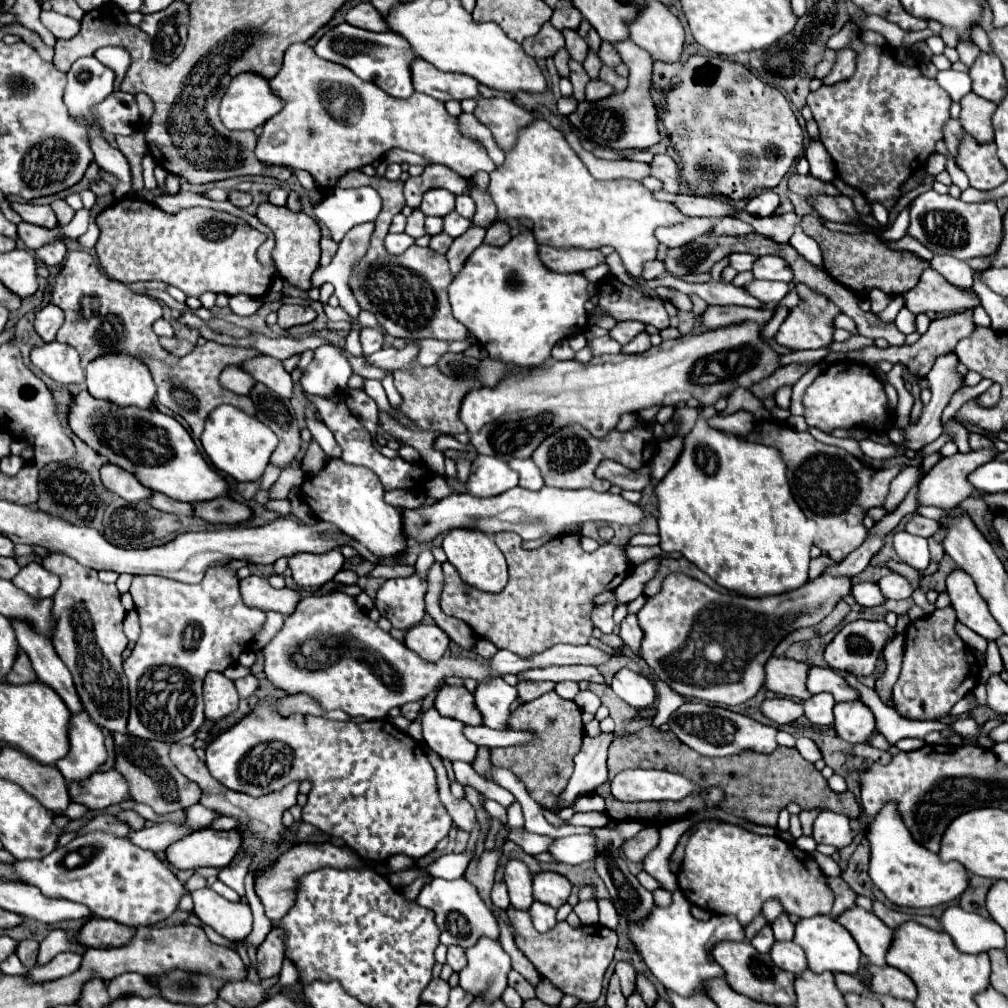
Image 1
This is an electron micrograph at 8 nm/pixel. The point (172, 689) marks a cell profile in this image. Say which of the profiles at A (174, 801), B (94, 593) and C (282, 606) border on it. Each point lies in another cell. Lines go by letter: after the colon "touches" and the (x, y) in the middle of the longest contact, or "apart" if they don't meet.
A: touches (147, 739)
B: touches (128, 694)
C: touches (245, 603)

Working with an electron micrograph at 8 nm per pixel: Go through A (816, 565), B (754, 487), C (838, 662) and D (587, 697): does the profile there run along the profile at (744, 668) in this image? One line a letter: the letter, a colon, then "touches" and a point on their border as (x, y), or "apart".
A: touches (816, 577)
B: touches (773, 595)
C: apart
D: apart

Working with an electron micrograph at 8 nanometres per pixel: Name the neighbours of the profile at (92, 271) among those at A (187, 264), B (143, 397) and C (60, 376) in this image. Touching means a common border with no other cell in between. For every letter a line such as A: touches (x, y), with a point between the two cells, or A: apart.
A: touches (107, 274)
B: touches (133, 357)
C: touches (74, 348)

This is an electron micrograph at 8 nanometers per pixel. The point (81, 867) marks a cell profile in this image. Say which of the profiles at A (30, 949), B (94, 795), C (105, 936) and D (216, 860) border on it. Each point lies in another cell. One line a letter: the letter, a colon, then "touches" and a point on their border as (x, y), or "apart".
A: apart
B: apart
C: touches (115, 920)
D: touches (169, 863)

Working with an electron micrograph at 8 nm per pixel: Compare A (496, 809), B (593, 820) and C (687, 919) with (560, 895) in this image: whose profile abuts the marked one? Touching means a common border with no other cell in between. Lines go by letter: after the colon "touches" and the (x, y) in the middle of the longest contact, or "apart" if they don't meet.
A: apart
B: apart
C: apart

